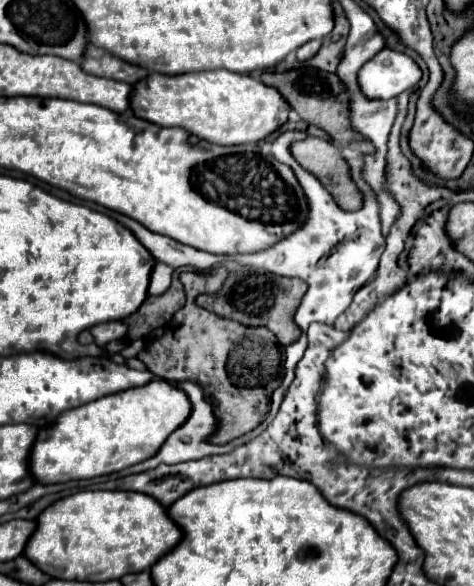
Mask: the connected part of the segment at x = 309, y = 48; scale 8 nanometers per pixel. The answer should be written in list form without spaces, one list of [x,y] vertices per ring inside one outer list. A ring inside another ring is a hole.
[[[311,40],[311,42],[307,42],[305,46],[301,46],[299,50],[297,50],[297,60],[309,60],[317,50],[319,50],[319,46],[321,46],[321,40]]]

